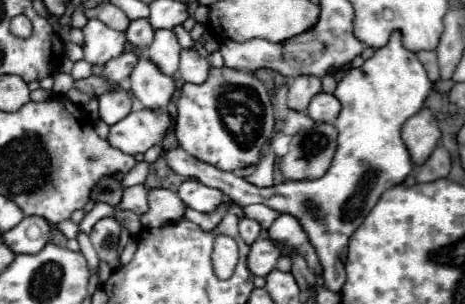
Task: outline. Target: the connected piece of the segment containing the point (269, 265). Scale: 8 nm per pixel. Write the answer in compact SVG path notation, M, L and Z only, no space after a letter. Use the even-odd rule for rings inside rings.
M259 239L251 245L251 253L247 257L247 267L253 275L265 277L275 269L279 257L281 257L281 249L273 239Z

